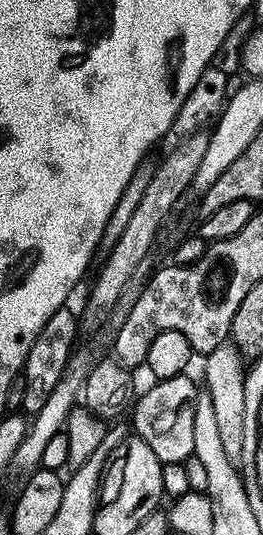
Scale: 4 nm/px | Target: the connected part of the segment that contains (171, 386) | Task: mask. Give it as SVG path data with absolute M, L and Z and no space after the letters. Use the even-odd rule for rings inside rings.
M162 377L141 398L136 398L133 409L132 432L155 451L155 455L166 466L180 466L188 457L193 456L195 447L194 403L197 401L199 385L189 378ZM137 403L137 406L135 406Z

